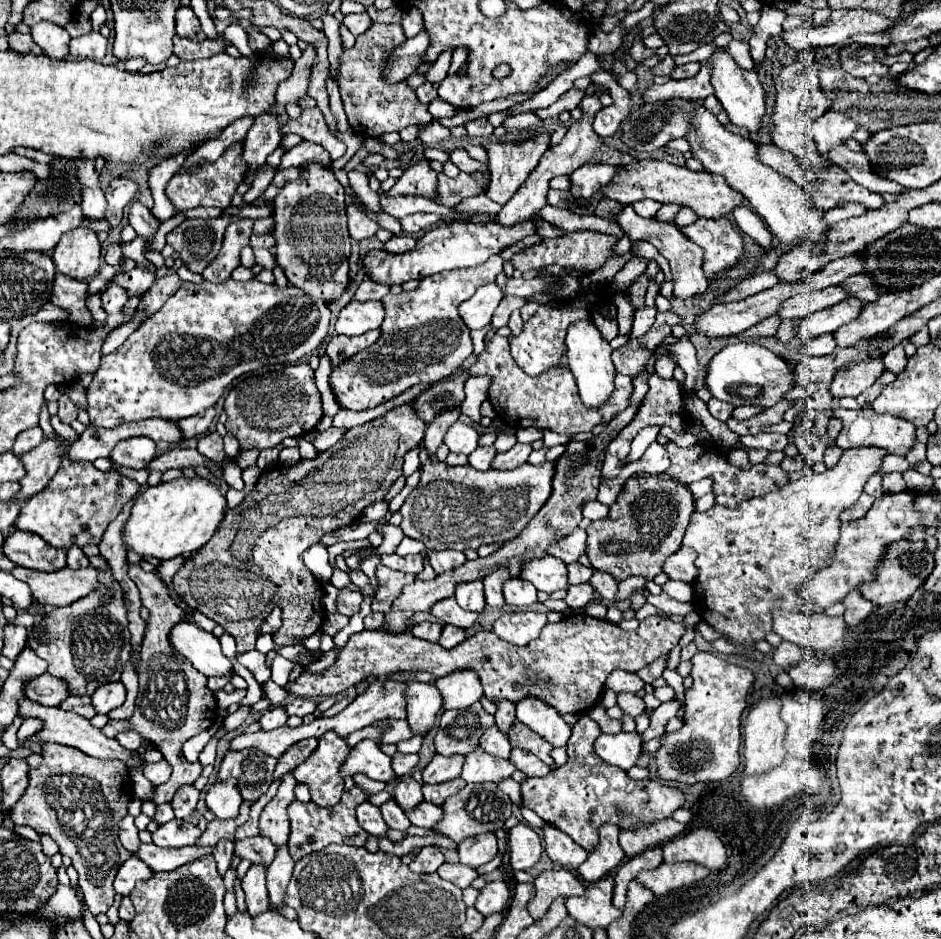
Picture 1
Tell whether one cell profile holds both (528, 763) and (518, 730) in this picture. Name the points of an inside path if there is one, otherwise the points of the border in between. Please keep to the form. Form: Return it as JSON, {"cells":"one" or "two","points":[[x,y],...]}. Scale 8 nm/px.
{"cells":"two","points":[[513,749],[521,748],[522,750],[527,750],[528,752],[535,754],[540,760],[542,760],[542,762],[545,762],[548,766],[551,767]]}

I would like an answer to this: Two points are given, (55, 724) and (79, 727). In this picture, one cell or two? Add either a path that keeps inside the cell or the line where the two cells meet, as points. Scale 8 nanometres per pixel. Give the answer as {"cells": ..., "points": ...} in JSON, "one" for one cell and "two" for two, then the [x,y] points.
{"cells":"one","points":[[67,727]]}

